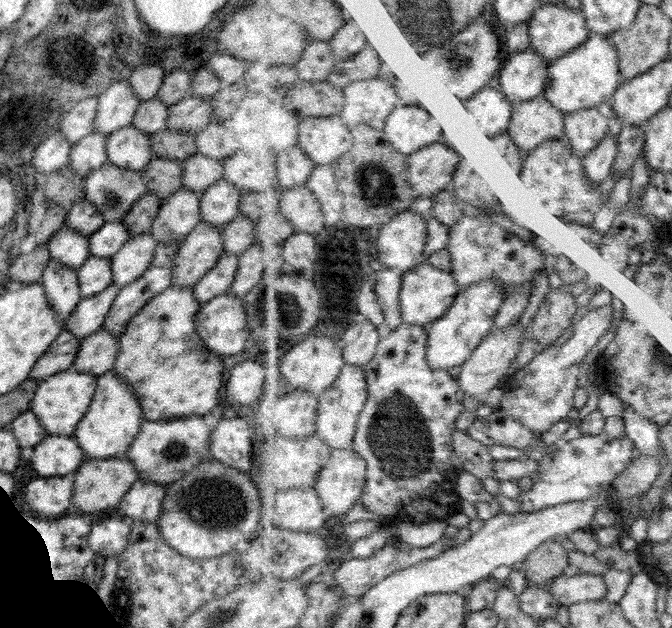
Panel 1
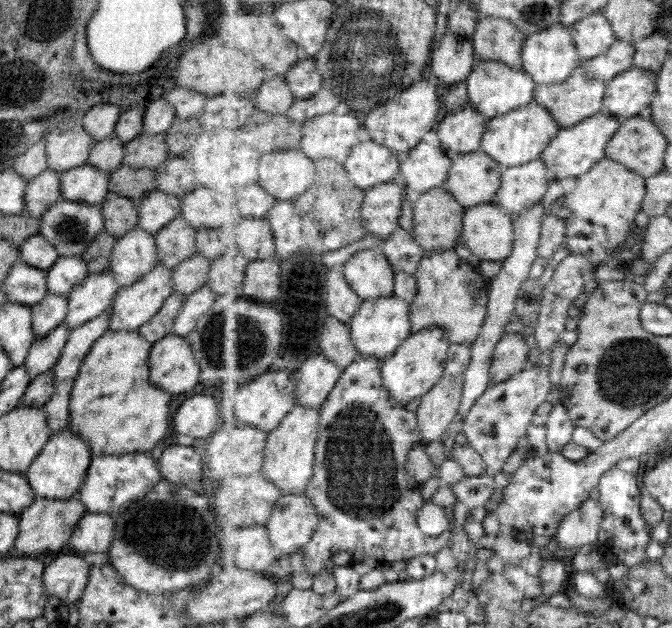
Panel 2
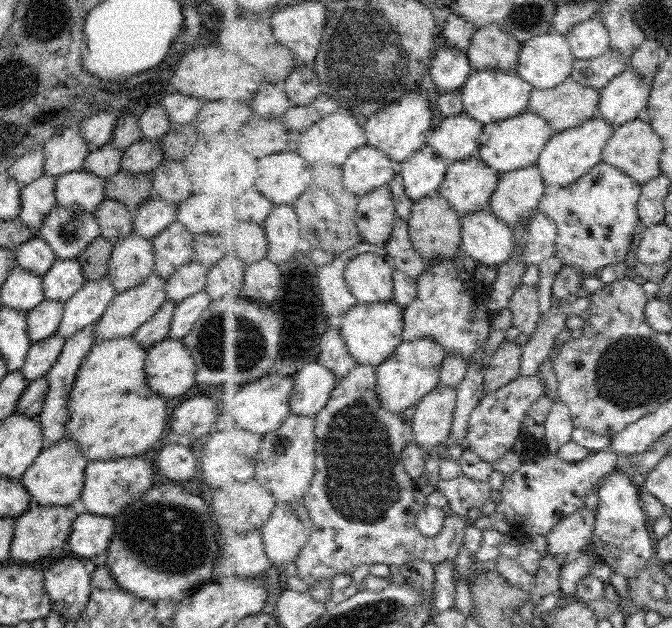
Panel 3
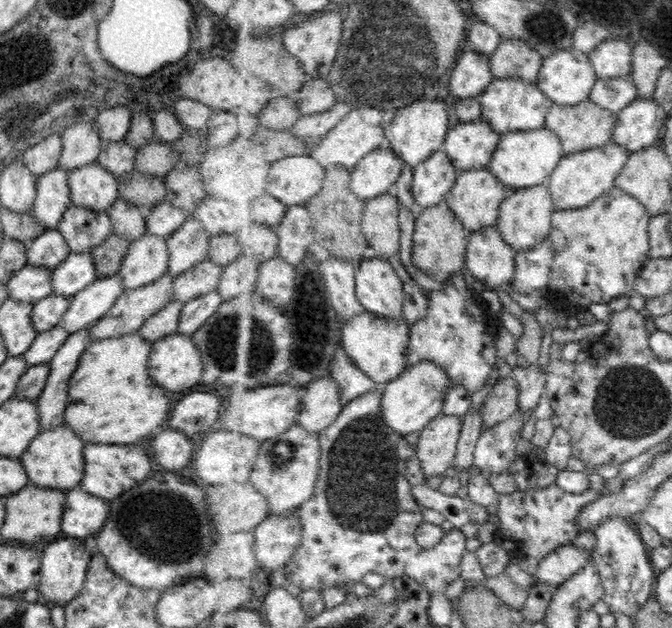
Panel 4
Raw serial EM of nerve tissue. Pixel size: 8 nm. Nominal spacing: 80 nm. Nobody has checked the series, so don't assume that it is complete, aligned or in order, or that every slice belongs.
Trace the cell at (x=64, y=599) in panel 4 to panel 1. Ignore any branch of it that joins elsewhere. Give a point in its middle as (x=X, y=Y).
(x=108, y=537)

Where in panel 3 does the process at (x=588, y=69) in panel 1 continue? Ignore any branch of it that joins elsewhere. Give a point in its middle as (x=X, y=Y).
(x=512, y=144)

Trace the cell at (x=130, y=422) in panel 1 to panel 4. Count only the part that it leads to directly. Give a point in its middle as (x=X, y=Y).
(x=54, y=460)

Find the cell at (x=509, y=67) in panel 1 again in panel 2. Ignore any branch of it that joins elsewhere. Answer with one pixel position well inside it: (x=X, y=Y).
(x=463, y=132)

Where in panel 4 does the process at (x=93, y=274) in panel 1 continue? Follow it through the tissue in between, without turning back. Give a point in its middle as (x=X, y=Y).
(x=47, y=313)

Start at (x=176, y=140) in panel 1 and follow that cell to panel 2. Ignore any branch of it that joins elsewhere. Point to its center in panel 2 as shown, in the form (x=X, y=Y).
(x=135, y=182)

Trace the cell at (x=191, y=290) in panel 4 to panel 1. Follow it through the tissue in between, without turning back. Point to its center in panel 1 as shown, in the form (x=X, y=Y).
(x=238, y=235)

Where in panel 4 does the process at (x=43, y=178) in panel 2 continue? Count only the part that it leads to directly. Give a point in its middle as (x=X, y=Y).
(x=52, y=191)

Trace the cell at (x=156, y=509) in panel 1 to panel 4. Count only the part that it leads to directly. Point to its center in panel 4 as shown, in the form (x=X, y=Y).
(x=83, y=514)

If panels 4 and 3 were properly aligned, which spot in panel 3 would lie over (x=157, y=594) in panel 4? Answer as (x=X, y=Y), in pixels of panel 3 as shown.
(x=166, y=609)

